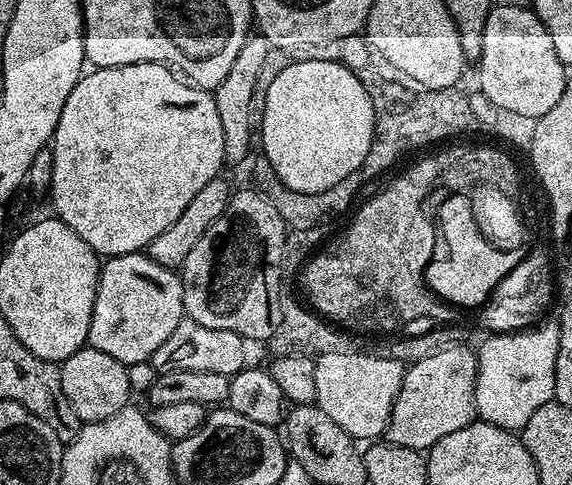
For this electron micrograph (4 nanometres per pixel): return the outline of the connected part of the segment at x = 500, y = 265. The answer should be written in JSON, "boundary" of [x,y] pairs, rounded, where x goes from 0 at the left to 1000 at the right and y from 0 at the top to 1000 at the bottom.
{"boundary":[[[781,400],[767,421],[767,462],[760,470],[760,503],[747,536],[747,588],[771,619],[797,637],[830,635],[857,616],[860,602],[900,548],[914,536],[906,511],[876,515],[841,482],[834,449],[827,449],[822,402]]]}

